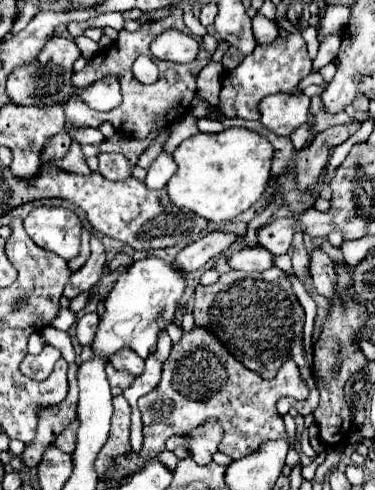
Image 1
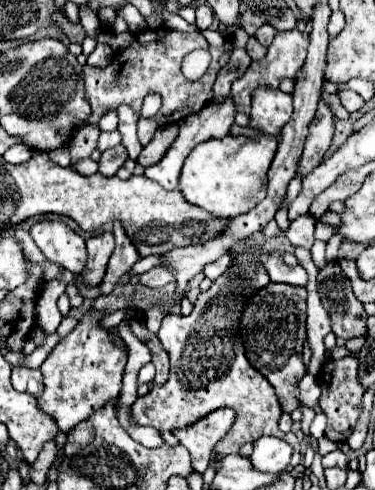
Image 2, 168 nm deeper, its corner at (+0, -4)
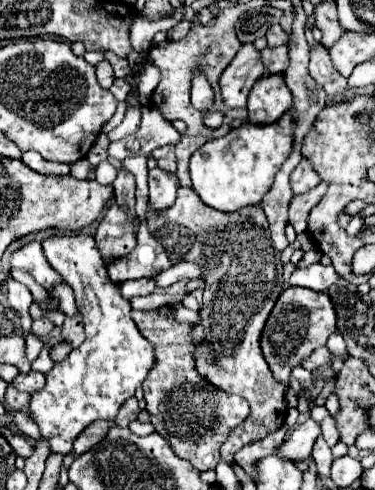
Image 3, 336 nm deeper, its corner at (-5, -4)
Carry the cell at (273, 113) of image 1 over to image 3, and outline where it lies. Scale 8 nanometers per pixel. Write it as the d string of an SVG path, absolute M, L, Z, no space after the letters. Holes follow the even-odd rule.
M282 75L260 77L248 95L248 121L256 125L278 121L288 109L292 109L290 89Z

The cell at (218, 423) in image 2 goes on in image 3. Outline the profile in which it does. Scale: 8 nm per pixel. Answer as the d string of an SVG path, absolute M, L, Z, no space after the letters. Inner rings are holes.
M164 305L152 311L132 311L132 319L136 321L140 333L154 345L154 351L156 351L156 365L146 377L146 381L142 383L146 411L150 413L150 423L154 425L154 431L170 443L170 447L180 459L188 459L198 471L214 469L220 461L222 443L228 439L230 431L248 417L248 403L238 395L230 395L210 385L210 381L206 381L206 377L198 373L196 359L194 359L196 345L192 339L192 323L178 323L174 319L172 307Z

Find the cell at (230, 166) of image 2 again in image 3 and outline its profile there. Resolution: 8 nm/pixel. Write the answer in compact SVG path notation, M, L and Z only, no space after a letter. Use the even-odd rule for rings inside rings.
M288 111L276 123L244 123L238 129L230 129L222 139L208 141L190 157L192 189L208 207L214 207L218 211L238 211L246 205L258 205L292 151L292 125L294 115L292 111Z

